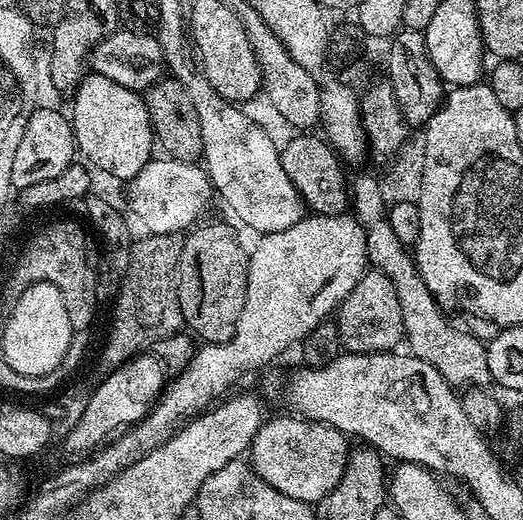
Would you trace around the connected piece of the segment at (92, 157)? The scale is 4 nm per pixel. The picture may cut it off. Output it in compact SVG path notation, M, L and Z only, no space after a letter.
M88 73L80 80L74 98L76 100L72 103L72 111L70 110L70 122L79 154L85 155L83 158L97 172L109 171L121 181L132 179L154 155L152 122L141 92L126 89L110 81L110 77Z

